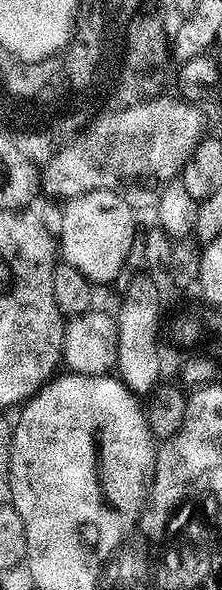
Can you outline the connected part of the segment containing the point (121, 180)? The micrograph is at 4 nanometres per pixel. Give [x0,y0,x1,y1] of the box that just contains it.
[40,96,204,212]

